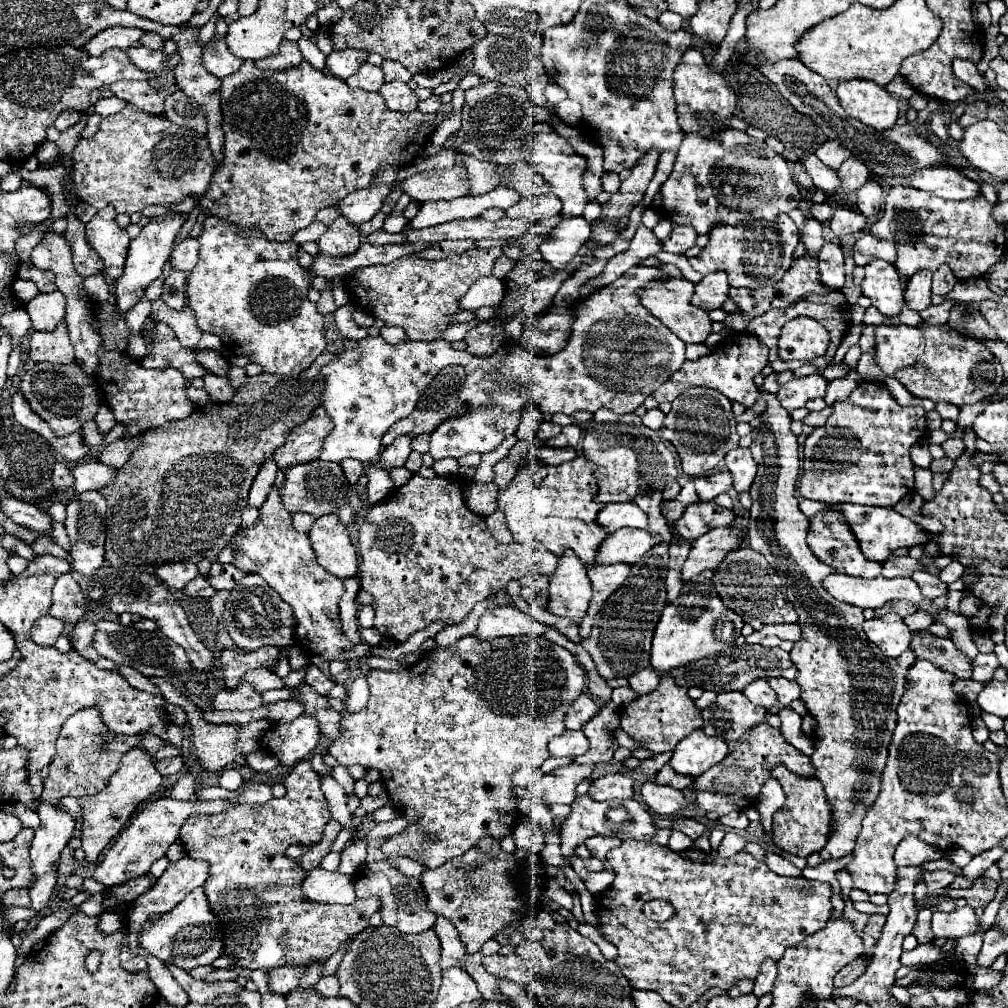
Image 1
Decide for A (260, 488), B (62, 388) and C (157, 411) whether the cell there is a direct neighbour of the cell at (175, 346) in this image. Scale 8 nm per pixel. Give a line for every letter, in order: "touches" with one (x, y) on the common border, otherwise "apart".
A: apart
B: apart
C: touches (166, 368)

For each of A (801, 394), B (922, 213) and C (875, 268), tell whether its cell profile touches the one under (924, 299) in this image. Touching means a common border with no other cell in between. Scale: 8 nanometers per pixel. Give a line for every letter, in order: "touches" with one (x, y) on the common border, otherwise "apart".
A: apart
B: touches (918, 270)
C: touches (904, 296)

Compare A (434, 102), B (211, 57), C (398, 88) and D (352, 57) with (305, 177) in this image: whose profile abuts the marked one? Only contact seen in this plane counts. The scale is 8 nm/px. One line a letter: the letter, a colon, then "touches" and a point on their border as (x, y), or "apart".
A: touches (426, 112)
B: touches (233, 72)
C: touches (393, 109)
D: touches (332, 76)

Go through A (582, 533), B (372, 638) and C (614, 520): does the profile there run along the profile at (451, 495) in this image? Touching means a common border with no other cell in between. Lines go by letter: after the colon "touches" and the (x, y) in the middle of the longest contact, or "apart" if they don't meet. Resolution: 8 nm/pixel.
A: touches (537, 545)
B: touches (379, 631)
C: apart

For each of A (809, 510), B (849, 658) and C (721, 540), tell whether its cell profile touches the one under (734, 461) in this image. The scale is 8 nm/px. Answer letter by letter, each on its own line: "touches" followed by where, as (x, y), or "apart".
A: apart
B: touches (756, 470)
C: apart

